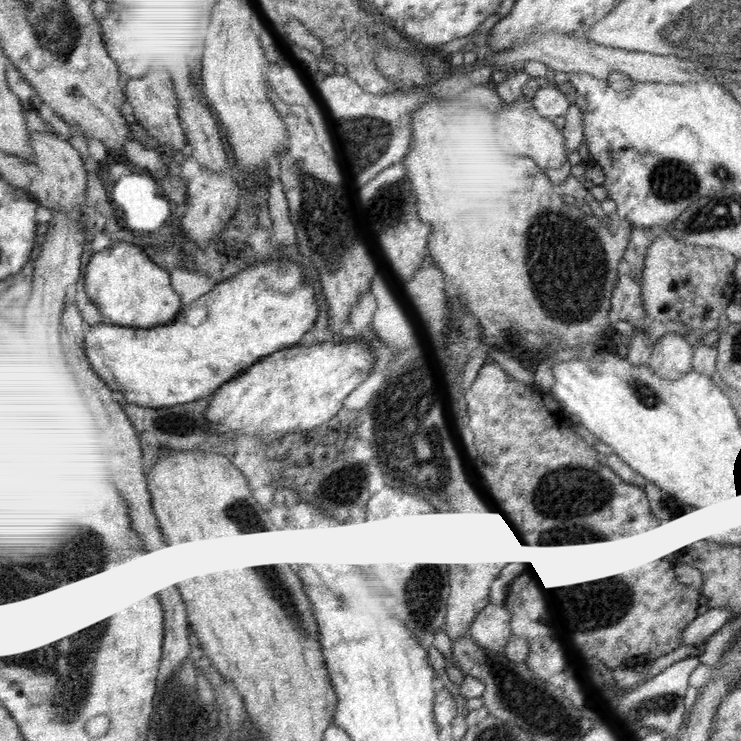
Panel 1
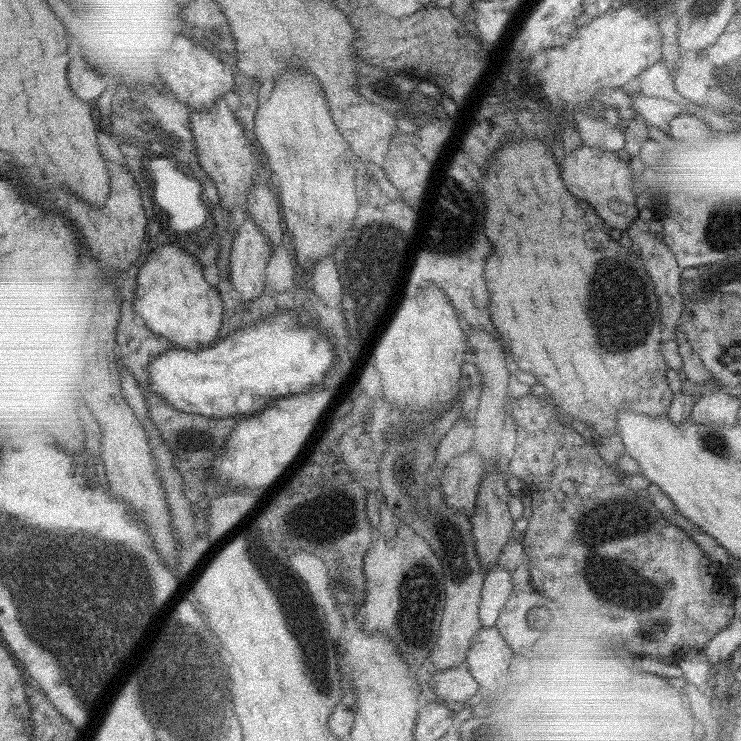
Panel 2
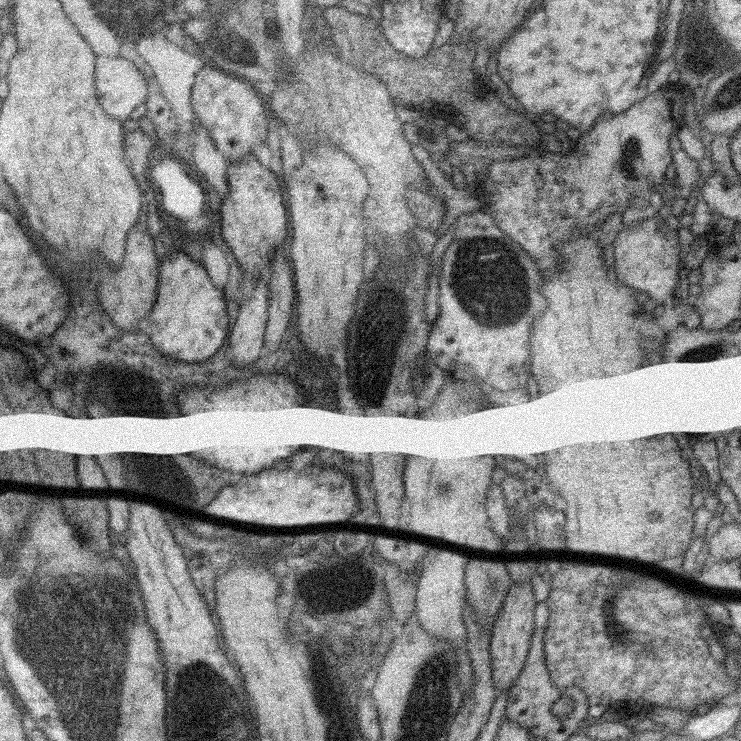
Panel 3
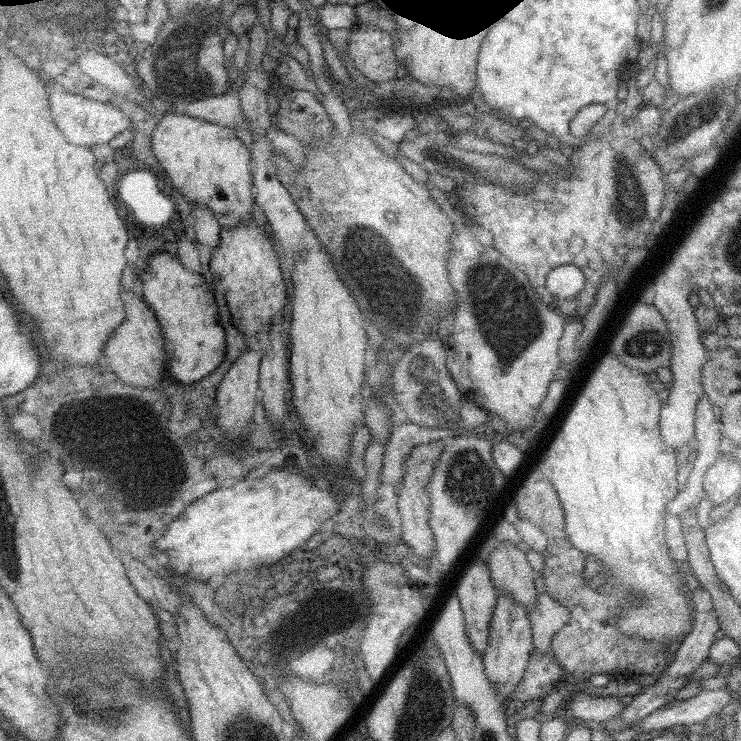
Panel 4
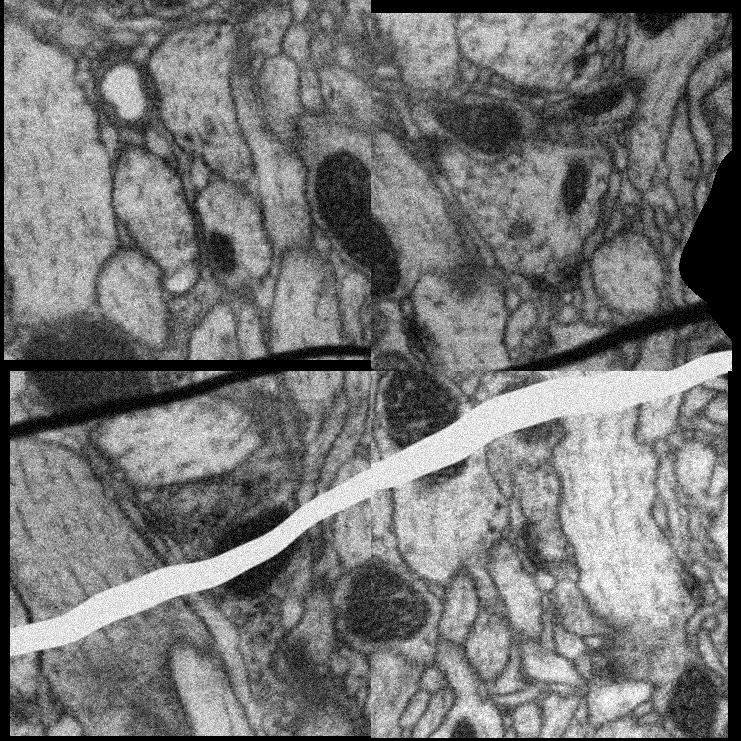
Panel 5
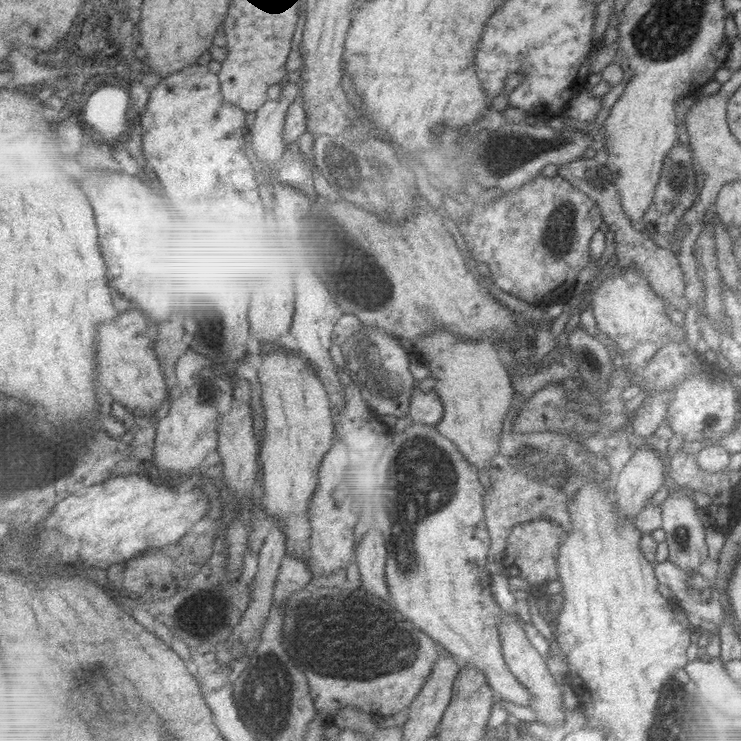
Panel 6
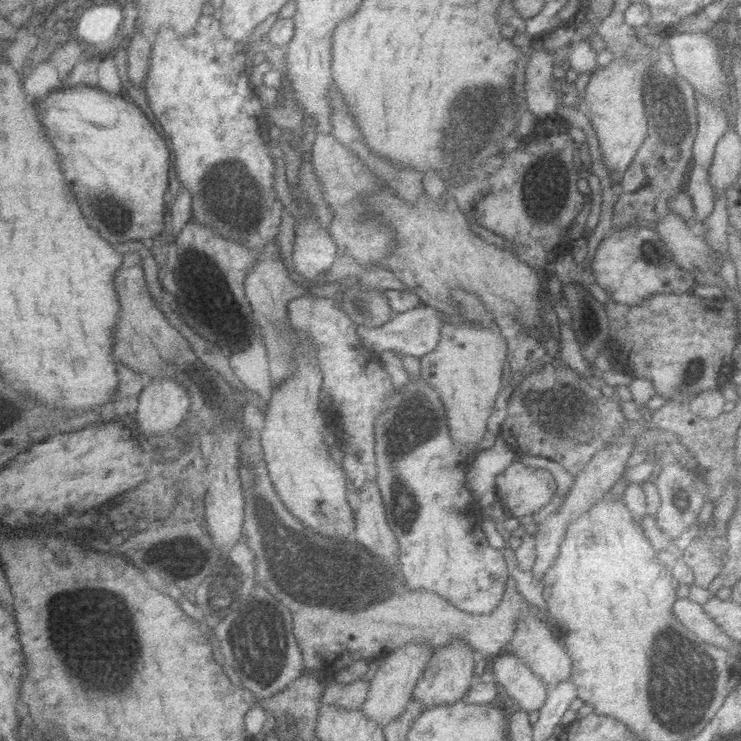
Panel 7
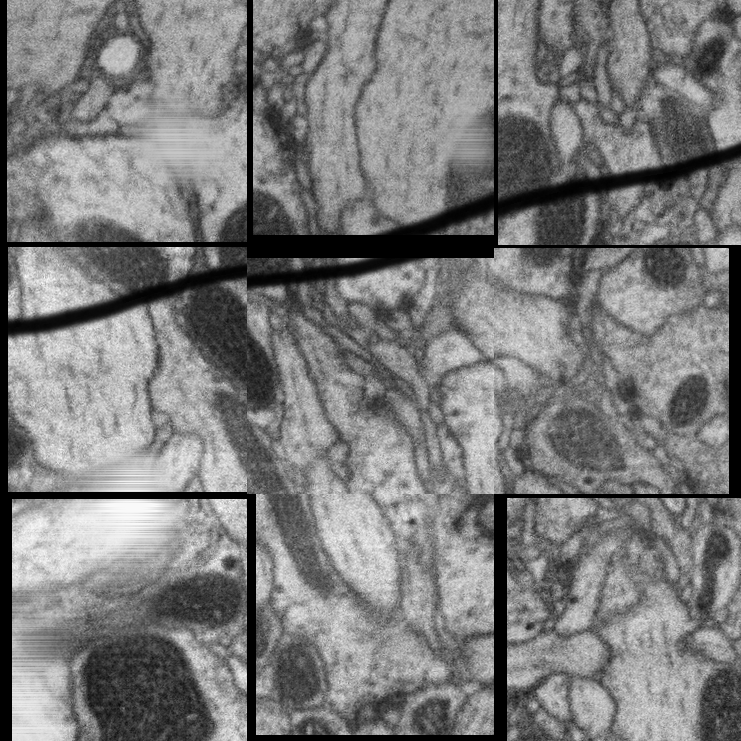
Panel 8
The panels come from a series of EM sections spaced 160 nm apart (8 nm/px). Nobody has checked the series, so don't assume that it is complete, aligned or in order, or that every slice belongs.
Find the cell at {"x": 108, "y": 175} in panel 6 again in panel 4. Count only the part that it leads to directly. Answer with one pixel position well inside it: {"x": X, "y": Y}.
{"x": 186, "y": 305}

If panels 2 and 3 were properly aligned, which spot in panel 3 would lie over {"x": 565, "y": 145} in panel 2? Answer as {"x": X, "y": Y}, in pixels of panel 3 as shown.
{"x": 609, "y": 204}

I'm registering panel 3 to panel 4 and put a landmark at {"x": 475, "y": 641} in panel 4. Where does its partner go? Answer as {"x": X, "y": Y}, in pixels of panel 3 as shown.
{"x": 479, "y": 667}

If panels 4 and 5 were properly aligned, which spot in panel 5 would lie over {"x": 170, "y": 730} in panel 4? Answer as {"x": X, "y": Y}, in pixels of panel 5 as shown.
{"x": 139, "y": 654}

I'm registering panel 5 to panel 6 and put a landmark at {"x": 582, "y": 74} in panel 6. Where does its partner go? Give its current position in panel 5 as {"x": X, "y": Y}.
{"x": 579, "y": 47}

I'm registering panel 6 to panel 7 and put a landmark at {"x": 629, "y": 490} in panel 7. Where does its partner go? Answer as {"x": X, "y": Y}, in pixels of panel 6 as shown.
{"x": 635, "y": 553}

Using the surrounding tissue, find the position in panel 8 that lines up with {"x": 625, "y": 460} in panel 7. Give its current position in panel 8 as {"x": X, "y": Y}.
{"x": 638, "y": 482}

